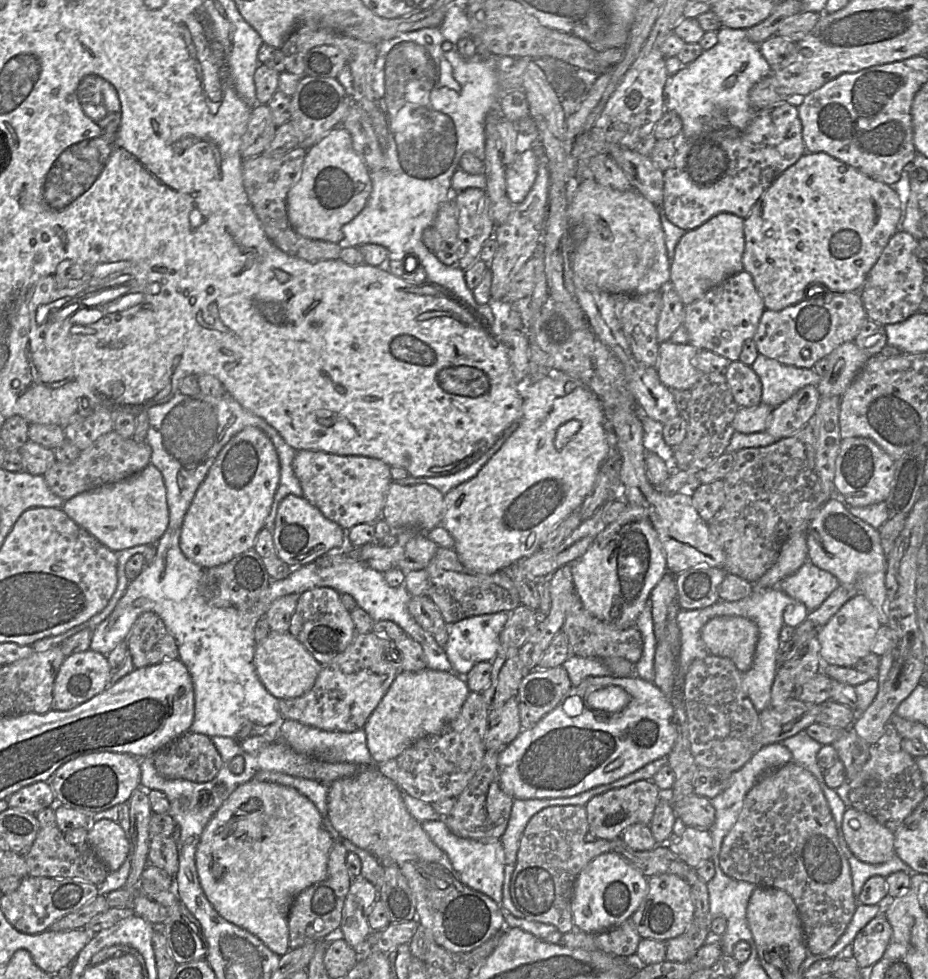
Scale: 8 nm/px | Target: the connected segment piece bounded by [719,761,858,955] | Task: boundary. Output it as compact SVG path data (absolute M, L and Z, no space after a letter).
M794 761L763 775L746 794L738 819L724 838L719 861L723 872L736 880L782 889L791 895L810 954L822 954L840 939L858 905L850 865L839 845L827 800L814 775Z

